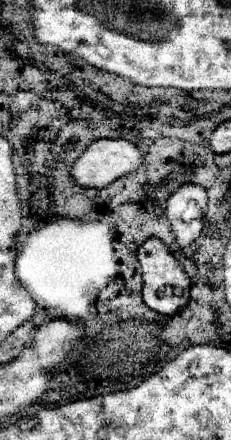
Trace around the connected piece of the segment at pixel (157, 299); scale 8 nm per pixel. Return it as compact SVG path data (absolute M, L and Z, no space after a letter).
M146 238L138 248L136 248L136 258L142 266L142 276L144 276L144 288L142 288L142 298L148 308L160 312L160 314L176 314L180 308L188 304L190 298L190 278L182 270L180 262L174 258L172 250L158 238Z

